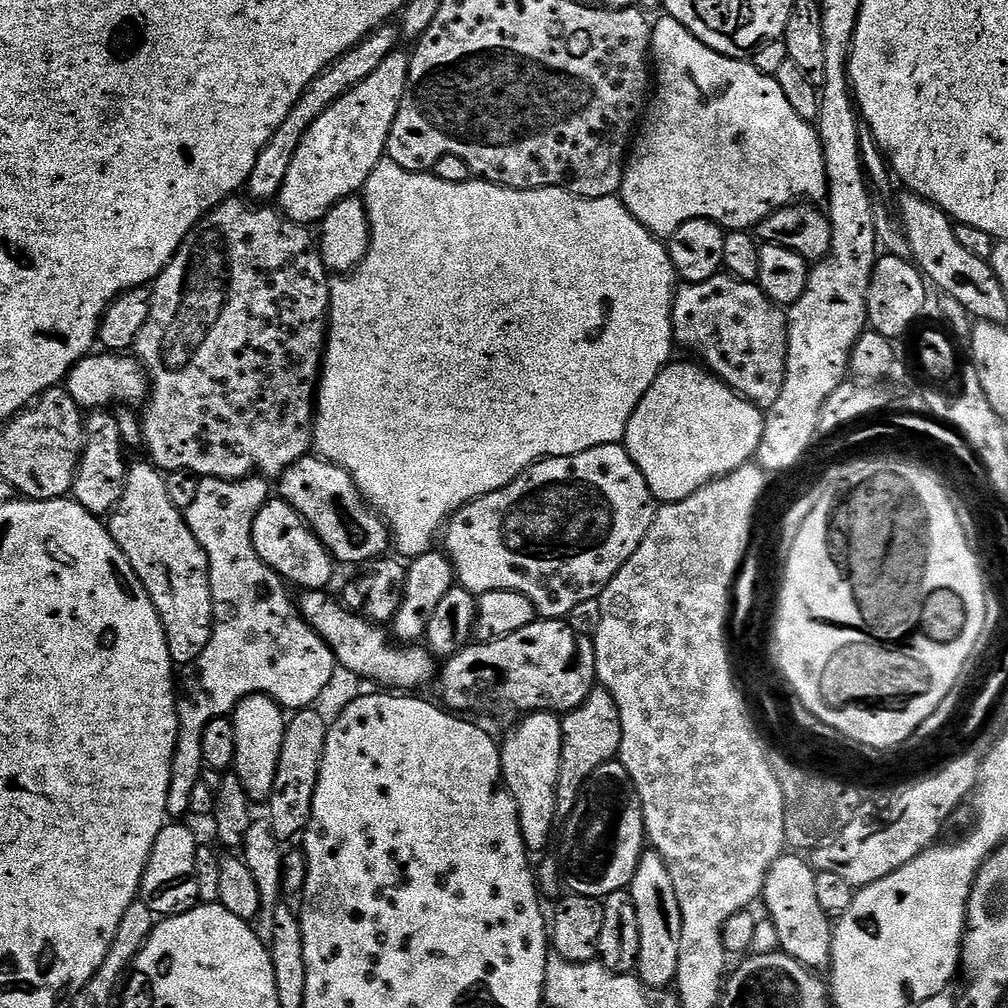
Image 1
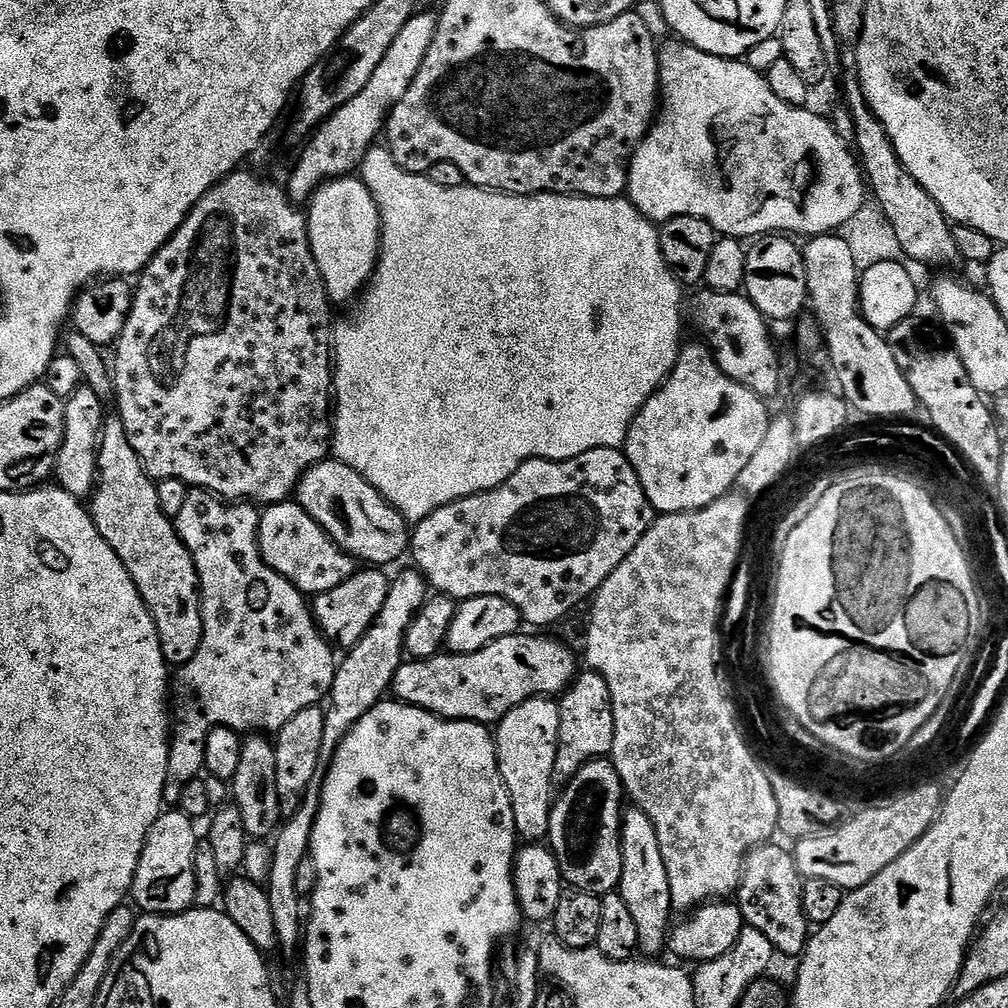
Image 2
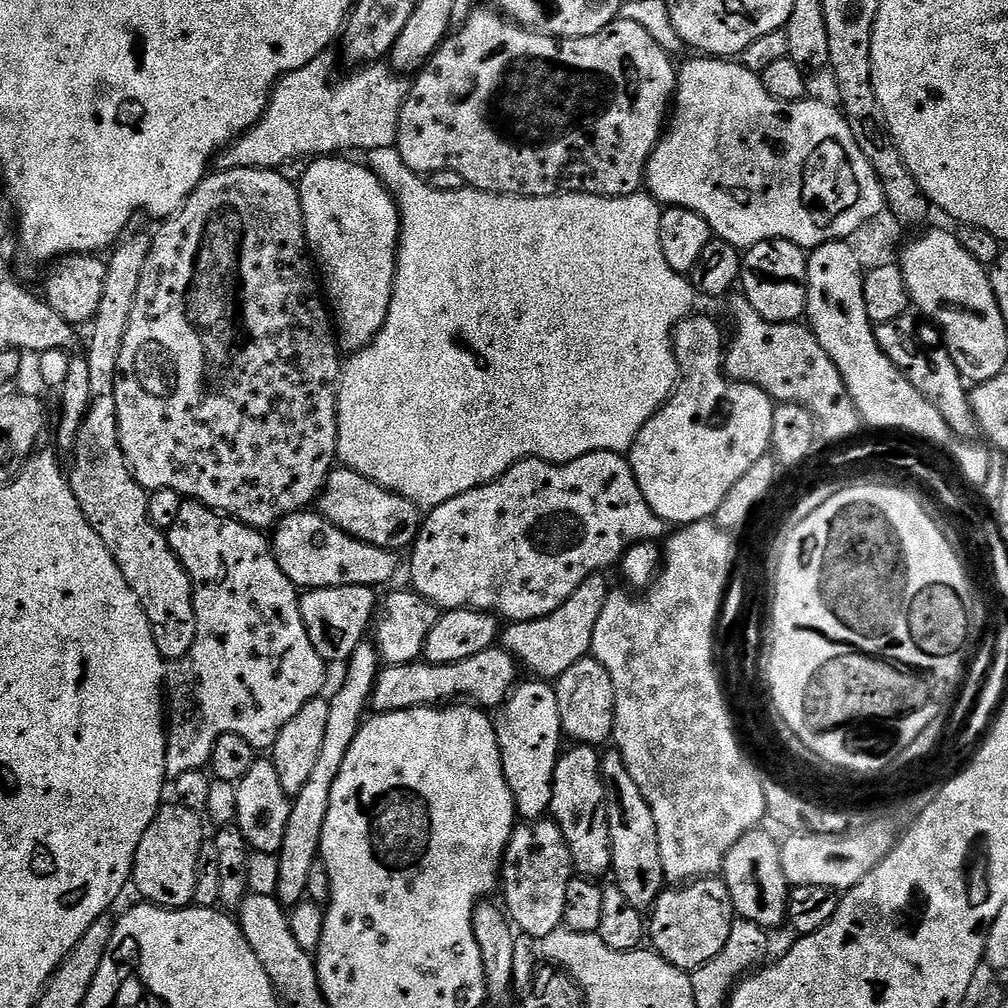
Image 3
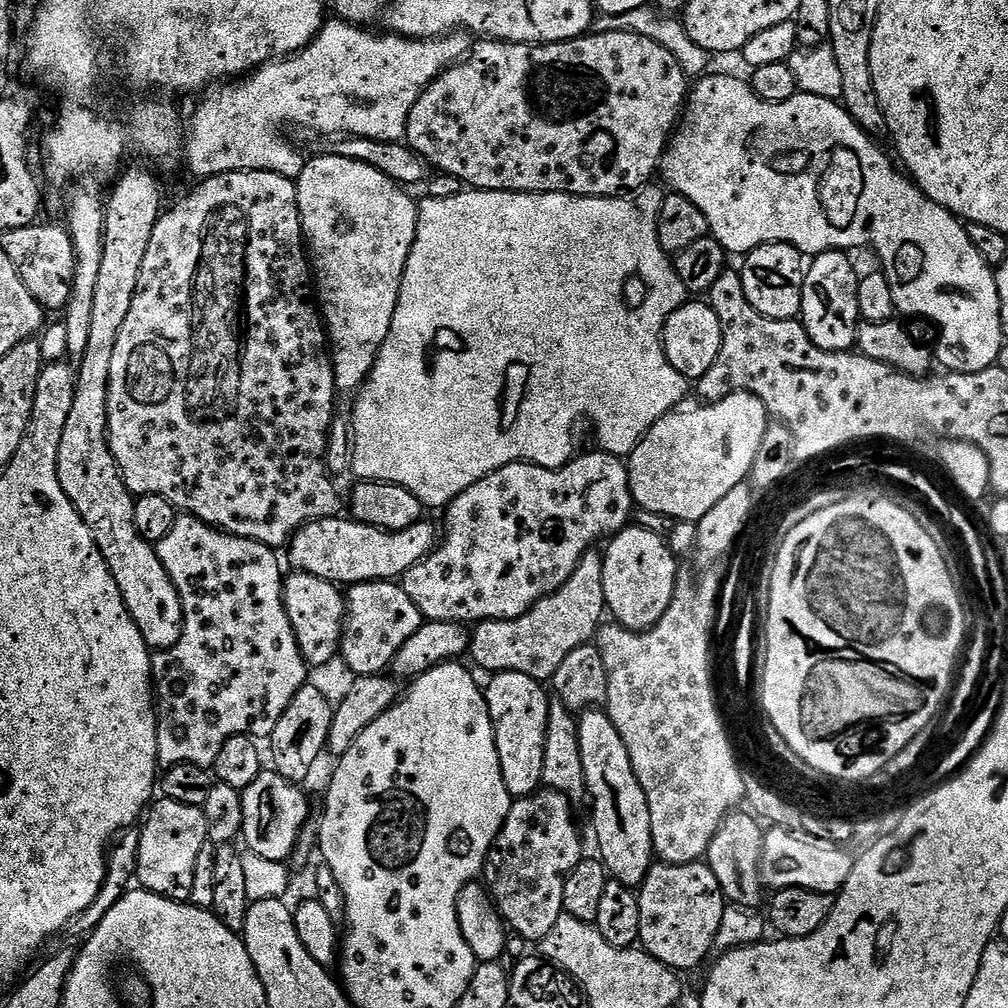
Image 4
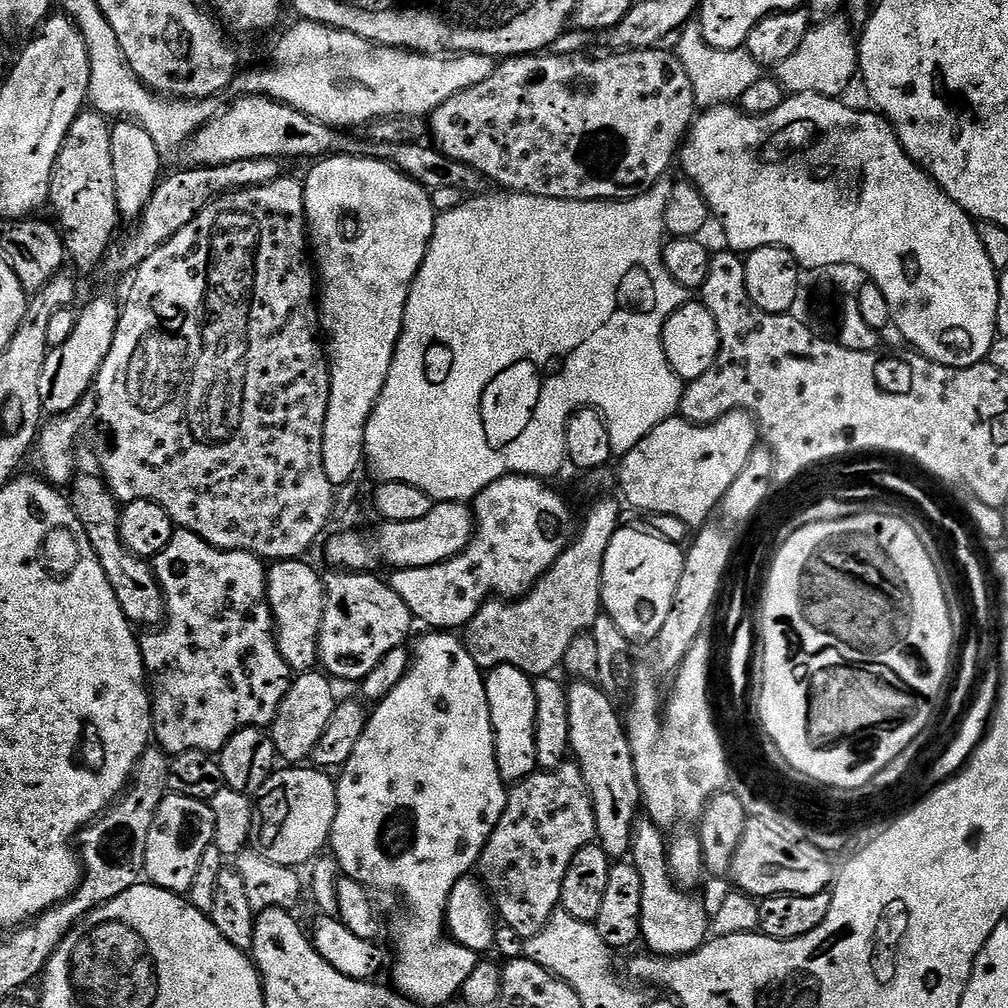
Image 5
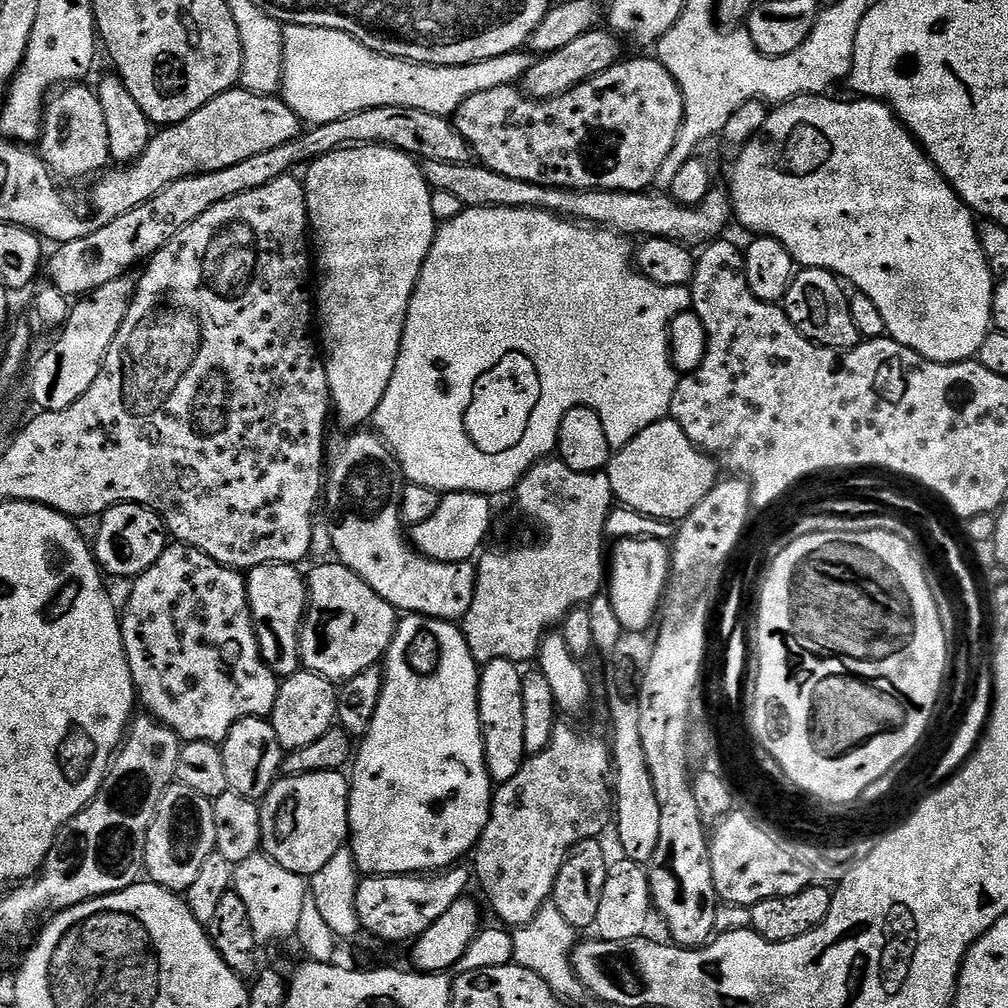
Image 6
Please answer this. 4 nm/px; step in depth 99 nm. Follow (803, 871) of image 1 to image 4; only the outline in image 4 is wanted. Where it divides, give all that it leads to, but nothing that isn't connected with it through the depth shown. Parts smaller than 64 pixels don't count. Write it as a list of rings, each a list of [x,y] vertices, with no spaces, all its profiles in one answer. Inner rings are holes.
[[[737,810],[724,819],[708,847],[706,862],[714,870],[714,878],[718,878],[718,886],[722,886],[725,901],[740,908],[756,910],[766,900],[766,885],[760,877],[764,834],[761,821],[751,811]]]

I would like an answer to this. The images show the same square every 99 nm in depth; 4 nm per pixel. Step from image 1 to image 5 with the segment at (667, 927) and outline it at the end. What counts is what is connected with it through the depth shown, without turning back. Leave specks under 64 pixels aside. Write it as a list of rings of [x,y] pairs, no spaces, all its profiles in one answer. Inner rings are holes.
[[[596,682],[567,685],[570,704],[570,752],[580,767],[594,806],[596,840],[609,858],[624,858],[632,850],[632,829],[642,808],[642,793],[634,770],[634,758],[625,721],[617,705]]]

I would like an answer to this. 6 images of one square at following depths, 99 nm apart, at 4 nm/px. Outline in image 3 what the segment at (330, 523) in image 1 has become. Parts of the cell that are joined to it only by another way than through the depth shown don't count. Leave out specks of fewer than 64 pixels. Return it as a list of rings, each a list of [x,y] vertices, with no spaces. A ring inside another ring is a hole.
[[[343,466],[333,467],[329,474],[318,497],[318,511],[325,520],[355,540],[395,553],[399,553],[400,548],[411,549],[422,523],[421,509],[414,502],[378,486],[354,469]]]

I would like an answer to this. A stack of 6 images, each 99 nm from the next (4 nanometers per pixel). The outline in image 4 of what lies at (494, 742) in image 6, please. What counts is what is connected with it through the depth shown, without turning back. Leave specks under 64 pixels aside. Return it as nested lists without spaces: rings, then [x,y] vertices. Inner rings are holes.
[[[497,672],[489,680],[492,681],[486,684],[484,697],[494,726],[502,782],[506,782],[506,790],[514,798],[535,796],[544,782],[549,689],[541,681],[530,678],[530,674],[517,672]]]

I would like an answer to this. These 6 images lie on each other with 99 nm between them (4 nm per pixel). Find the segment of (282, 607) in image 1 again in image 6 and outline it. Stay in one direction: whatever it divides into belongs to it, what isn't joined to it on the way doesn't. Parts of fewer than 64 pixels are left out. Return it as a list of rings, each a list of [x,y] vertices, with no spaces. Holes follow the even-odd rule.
[[[172,542],[164,549],[164,552],[158,558],[158,562],[154,562],[154,566],[150,566],[150,570],[146,570],[142,575],[135,577],[131,584],[132,593],[128,596],[128,605],[125,608],[123,605],[120,629],[122,630],[122,642],[126,650],[126,658],[130,662],[130,672],[134,678],[136,695],[139,703],[143,707],[145,704],[148,707],[145,709],[151,715],[167,724],[169,728],[173,728],[181,741],[193,740],[194,742],[211,742],[211,744],[219,745],[223,745],[225,738],[230,734],[230,730],[239,720],[245,720],[248,716],[271,717],[274,702],[278,698],[281,681],[273,674],[270,666],[260,653],[254,622],[250,614],[248,582],[243,571],[214,562],[214,558],[202,554],[202,550],[191,548],[189,544]]]

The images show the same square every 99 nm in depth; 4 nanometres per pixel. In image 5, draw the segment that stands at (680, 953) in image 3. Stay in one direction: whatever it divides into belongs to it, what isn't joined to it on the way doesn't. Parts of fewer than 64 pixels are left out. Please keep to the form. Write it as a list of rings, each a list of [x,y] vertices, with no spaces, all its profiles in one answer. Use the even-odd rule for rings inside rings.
[[[640,818],[632,829],[630,863],[642,878],[642,944],[658,956],[685,956],[702,947],[710,936],[710,912],[691,891],[679,888],[668,868],[666,840],[653,820]]]

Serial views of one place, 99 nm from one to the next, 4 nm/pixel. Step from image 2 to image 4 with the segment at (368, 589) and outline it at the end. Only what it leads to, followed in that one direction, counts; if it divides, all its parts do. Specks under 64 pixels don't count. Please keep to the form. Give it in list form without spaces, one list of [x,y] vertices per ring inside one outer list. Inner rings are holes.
[[[293,571],[291,575],[284,582],[284,605],[290,626],[294,626],[294,638],[298,638],[300,652],[309,669],[324,668],[342,652],[348,615],[345,593],[329,580],[314,578],[314,574]]]

